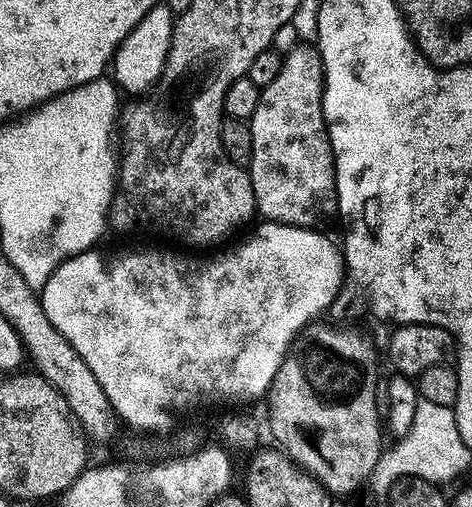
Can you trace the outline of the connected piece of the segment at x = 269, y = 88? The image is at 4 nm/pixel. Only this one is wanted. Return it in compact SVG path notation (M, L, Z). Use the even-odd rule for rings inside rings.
M315 47L308 48L292 48L287 53L283 53L280 61L280 69L272 82L260 89L260 101L254 110L252 119L252 137L254 138L254 154L250 165L250 175L252 177L252 189L254 190L254 198L256 199L256 210L265 221L274 224L295 224L297 228L315 229L316 224L320 224L323 220L328 220L338 212L336 202L336 159L332 157L332 143L328 141L328 129L324 122L324 67L320 62L320 54Z

